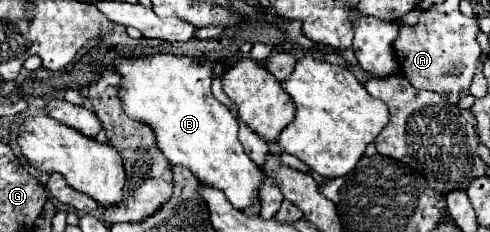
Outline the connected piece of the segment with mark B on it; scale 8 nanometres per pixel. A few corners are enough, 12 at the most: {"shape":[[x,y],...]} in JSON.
{"shape":[[116,58],[128,118],[240,210],[264,174],[212,62]]}

